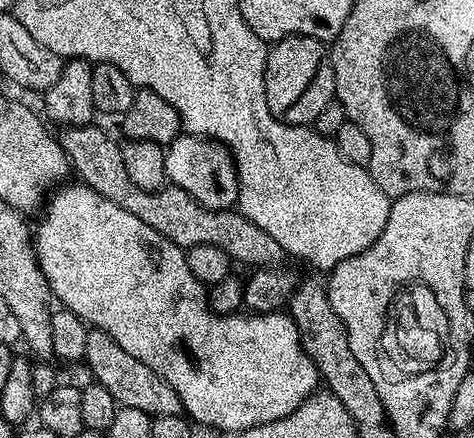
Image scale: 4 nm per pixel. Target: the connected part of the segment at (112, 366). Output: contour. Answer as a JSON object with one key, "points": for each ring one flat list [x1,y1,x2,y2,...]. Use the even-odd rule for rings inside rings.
{"points":[[94,328,88,329,83,362,91,369,90,377,105,388,109,388,113,400,120,406,137,408,150,414,152,418,184,413,177,392,173,392,173,388,169,388,169,384,165,384,165,380,161,380,161,376,157,376,157,372,153,372,149,364,141,364,137,356,129,356,129,352,125,352,125,348,121,348,121,344,117,344,105,332]]}

